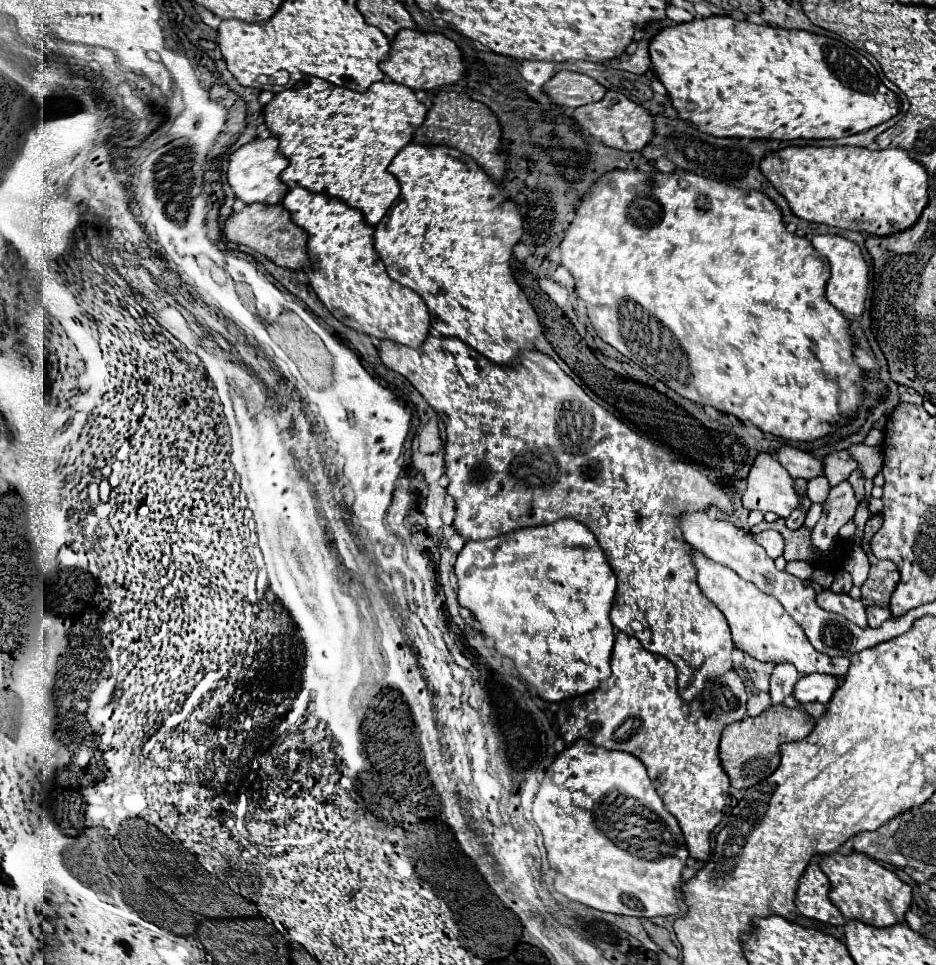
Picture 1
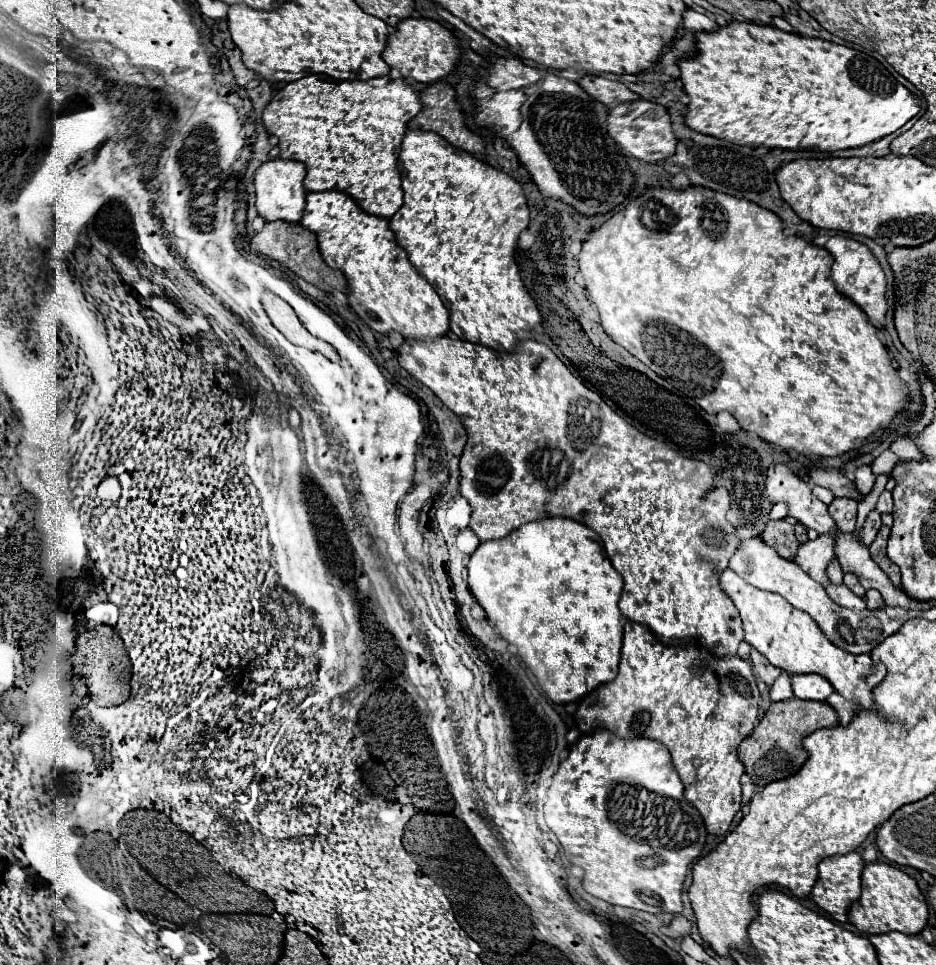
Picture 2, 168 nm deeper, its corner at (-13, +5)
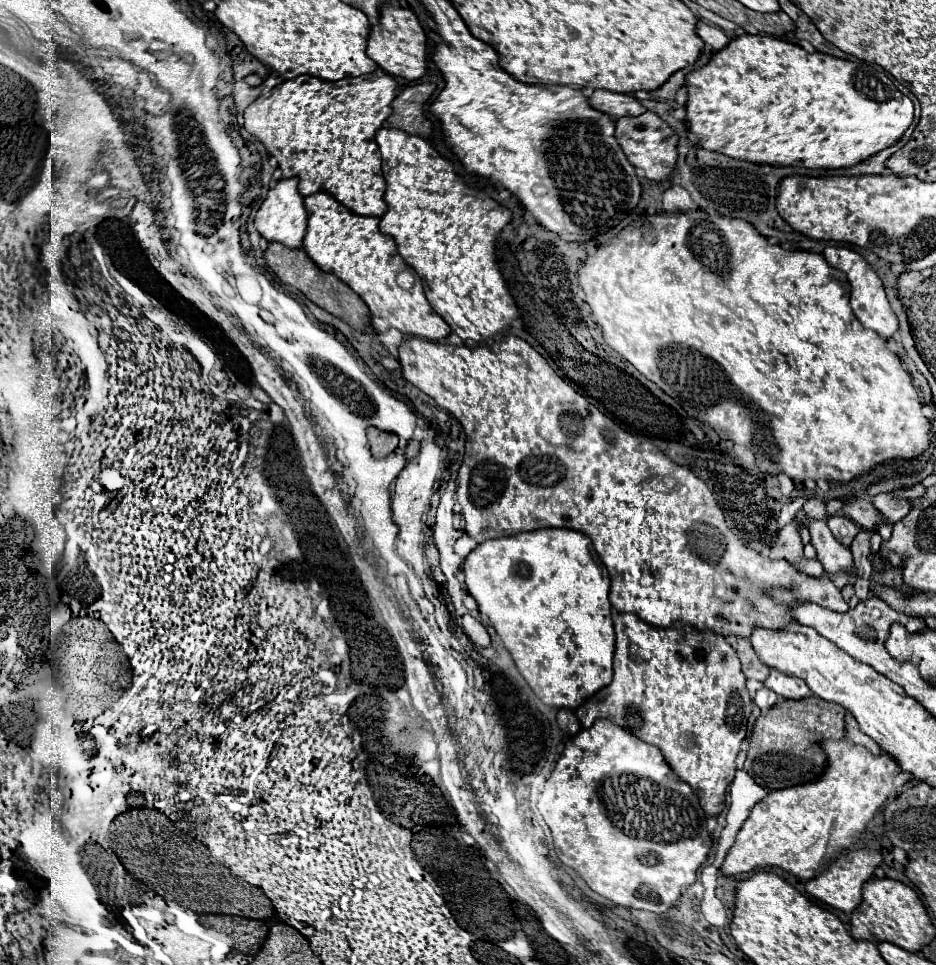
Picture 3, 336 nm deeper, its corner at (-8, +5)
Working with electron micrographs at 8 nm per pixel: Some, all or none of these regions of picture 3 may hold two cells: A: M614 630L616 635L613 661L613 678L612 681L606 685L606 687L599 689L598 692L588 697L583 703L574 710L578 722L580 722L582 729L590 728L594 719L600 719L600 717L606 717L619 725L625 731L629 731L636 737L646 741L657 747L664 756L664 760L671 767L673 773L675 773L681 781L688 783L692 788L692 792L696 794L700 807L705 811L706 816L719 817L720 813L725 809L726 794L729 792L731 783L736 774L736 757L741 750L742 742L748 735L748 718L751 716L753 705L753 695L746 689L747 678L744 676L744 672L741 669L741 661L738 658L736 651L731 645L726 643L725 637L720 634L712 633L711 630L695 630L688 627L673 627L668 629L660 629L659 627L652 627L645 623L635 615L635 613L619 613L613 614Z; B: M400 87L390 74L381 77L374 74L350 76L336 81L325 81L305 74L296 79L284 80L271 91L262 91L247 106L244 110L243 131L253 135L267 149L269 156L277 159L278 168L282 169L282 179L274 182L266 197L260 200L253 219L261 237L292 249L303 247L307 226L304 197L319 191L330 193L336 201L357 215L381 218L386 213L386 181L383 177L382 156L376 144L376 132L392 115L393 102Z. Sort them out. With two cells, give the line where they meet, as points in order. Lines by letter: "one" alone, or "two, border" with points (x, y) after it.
A: one
B: two, border (282, 178), (294, 176), (298, 180), (297, 190), (303, 197)

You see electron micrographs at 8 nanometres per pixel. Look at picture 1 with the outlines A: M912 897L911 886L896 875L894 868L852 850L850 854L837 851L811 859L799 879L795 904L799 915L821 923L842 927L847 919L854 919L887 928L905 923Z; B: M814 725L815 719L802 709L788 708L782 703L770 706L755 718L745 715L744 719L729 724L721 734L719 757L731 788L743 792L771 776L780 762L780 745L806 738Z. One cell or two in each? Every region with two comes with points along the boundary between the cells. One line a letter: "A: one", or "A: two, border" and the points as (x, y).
A: two, border (816, 858), (817, 865), (829, 881), (829, 899), (846, 919)
B: one

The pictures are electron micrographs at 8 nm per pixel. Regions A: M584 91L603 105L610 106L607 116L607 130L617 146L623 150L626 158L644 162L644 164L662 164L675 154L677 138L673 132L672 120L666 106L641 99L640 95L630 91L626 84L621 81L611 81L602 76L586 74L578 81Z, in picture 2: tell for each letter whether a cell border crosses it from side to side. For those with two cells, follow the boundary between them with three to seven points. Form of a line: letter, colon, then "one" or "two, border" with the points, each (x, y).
A: two, border (639, 97), (637, 100), (616, 103), (610, 106)

